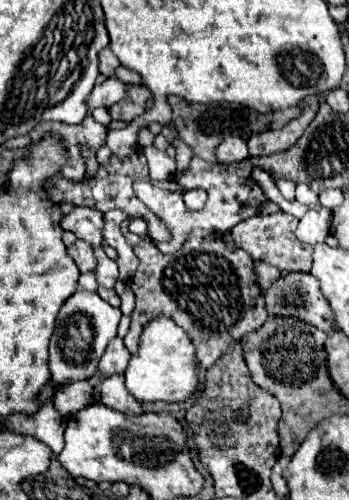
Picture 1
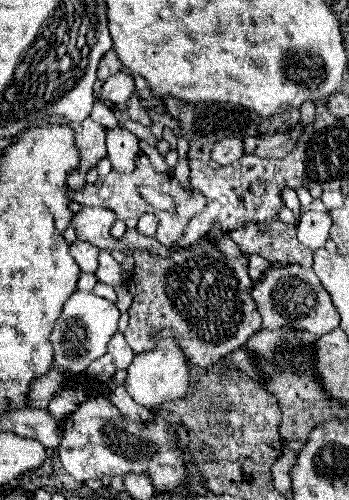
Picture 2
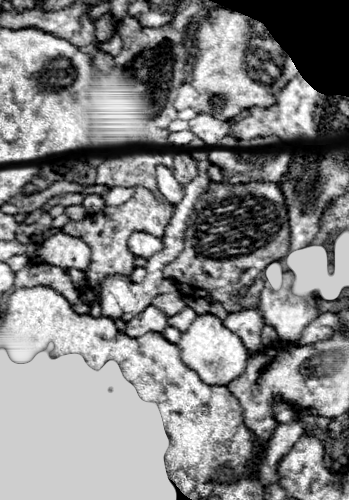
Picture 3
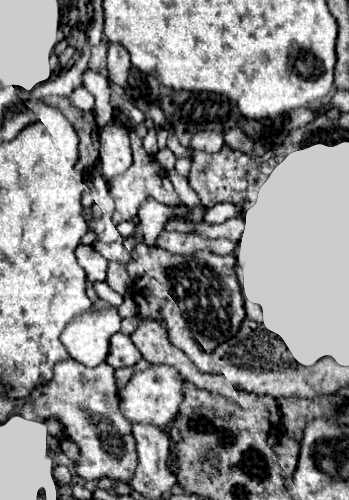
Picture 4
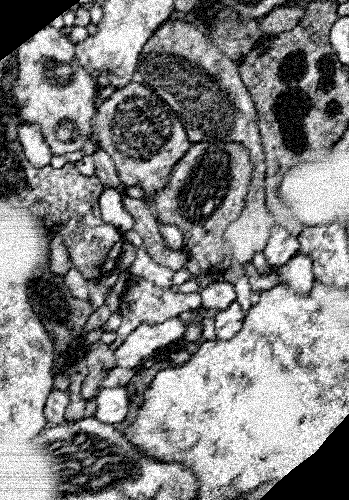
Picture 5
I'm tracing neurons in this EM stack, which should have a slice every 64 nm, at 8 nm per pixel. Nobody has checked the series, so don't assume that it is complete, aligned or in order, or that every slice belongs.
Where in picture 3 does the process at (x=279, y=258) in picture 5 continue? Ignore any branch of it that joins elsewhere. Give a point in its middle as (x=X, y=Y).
(x=247, y=324)

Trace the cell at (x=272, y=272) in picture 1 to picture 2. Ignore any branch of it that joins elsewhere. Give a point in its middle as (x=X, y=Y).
(x=258, y=266)

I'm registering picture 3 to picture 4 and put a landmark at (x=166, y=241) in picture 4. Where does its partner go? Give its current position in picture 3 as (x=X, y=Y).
(x=174, y=238)

